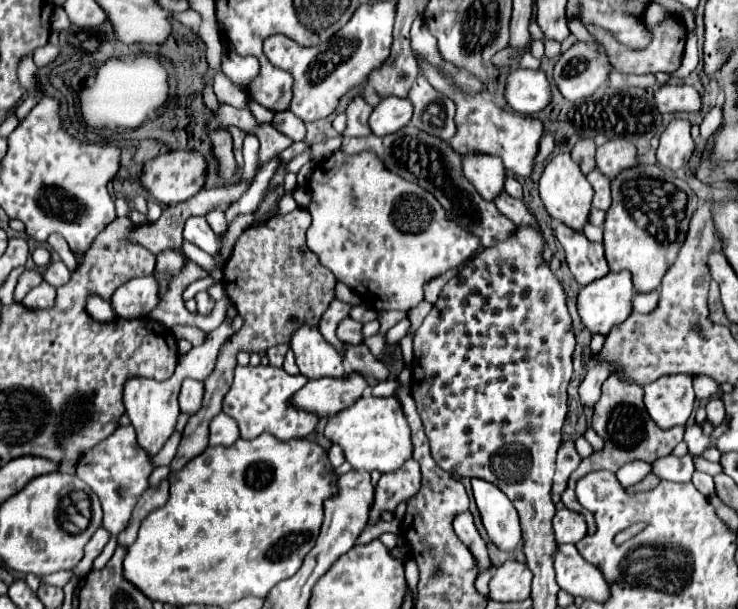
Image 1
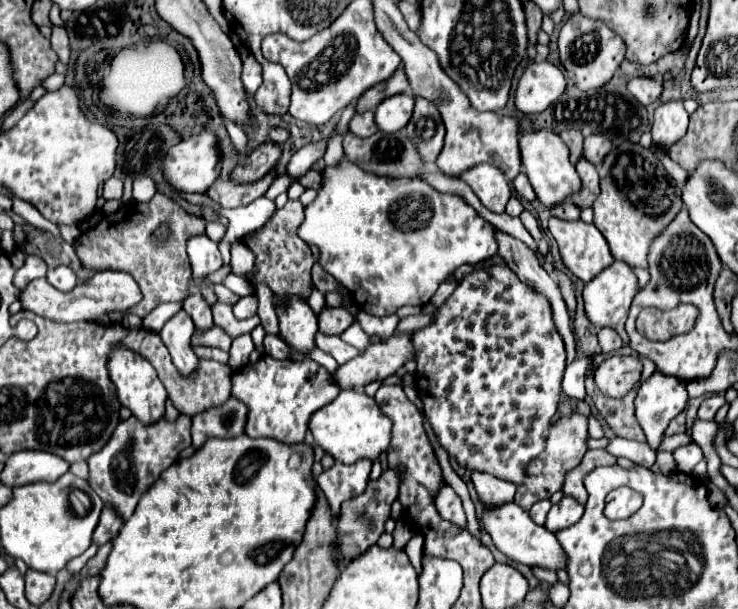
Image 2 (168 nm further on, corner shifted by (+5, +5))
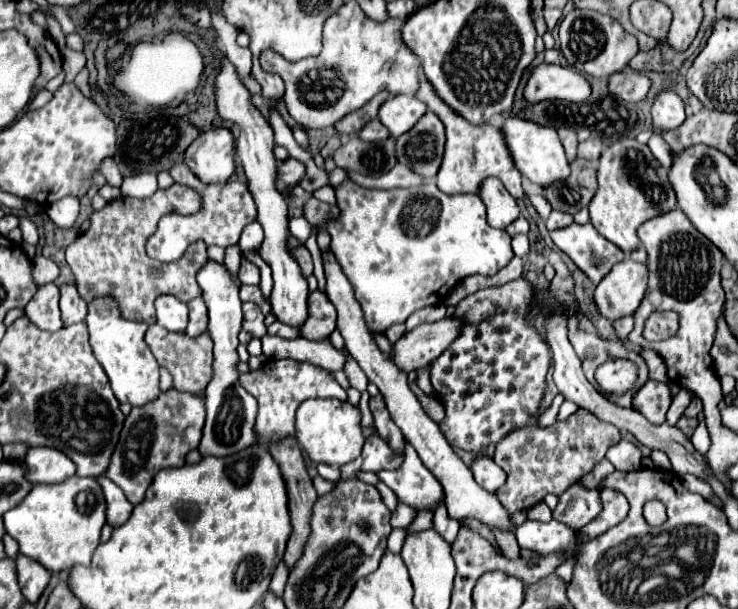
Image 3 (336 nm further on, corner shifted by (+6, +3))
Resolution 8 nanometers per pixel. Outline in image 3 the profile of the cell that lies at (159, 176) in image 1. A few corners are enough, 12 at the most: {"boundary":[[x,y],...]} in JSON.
{"boundary":[[202,132],[184,164],[204,184],[234,172],[234,136]]}

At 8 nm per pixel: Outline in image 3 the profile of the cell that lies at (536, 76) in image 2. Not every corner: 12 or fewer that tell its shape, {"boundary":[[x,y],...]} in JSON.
{"boundary":[[538,64],[524,86],[528,104],[580,102],[588,80],[560,64]]}

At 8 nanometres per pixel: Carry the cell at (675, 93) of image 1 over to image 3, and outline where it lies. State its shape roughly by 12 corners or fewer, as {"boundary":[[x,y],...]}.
{"boundary":[[624,70],[608,76],[608,88],[620,100],[640,102],[650,78]]}

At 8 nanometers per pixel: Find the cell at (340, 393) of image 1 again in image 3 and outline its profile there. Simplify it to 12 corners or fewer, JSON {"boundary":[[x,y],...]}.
{"boundary":[[444,318],[408,330],[390,360],[404,374],[424,368],[452,344],[462,322]]}

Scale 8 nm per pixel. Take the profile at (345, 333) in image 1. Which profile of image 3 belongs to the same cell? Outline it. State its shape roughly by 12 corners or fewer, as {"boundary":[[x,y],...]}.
{"boundary":[[320,290],[308,298],[306,340],[336,330],[336,308]]}

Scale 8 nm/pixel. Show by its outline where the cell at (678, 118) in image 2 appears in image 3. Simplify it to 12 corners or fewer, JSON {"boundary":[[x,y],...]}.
{"boundary":[[670,90],[652,106],[656,130],[680,128],[686,120],[684,102]]}

